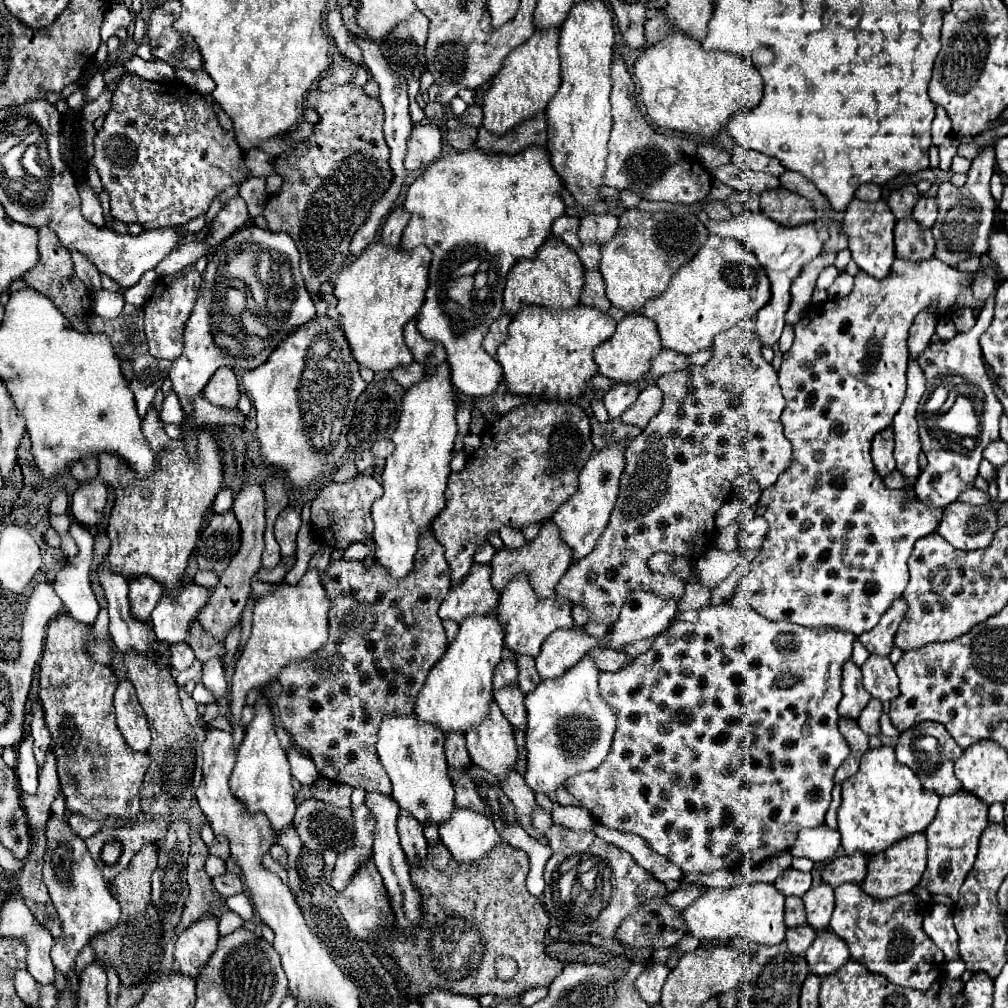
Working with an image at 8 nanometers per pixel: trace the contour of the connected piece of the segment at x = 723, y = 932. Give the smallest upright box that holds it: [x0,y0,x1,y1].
[682,882,786,946]

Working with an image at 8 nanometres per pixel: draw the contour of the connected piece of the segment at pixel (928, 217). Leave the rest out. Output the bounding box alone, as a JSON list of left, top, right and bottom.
[912,196,938,228]

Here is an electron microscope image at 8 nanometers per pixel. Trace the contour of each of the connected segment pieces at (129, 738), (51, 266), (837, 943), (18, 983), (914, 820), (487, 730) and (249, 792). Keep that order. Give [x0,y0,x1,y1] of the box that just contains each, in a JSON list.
[[114,680,150,752],[22,228,92,318],[806,930,850,976],[14,970,38,1006],[838,746,940,854],[466,702,518,778],[230,690,296,832]]

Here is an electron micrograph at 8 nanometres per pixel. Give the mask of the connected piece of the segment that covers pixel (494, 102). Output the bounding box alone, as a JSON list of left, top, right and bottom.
[484,28,560,136]

